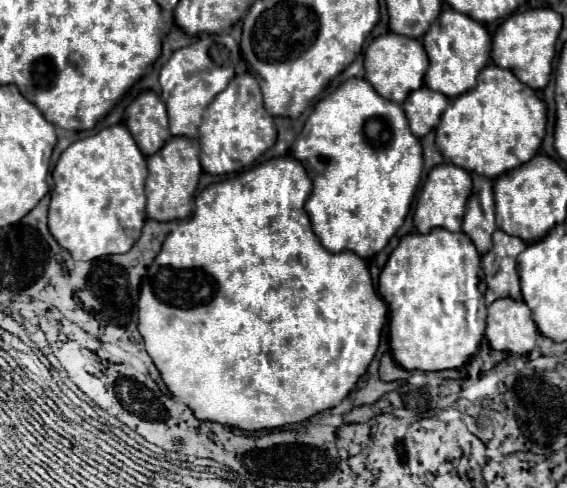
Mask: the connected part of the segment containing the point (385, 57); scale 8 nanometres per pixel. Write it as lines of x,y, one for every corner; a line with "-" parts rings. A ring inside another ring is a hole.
386,33
386,35
374,37
370,45
366,47
364,67
366,67
366,79
372,83
376,93
380,93
382,97
390,101
402,103
404,97
408,97
412,89
420,89
420,85
424,85
422,81
428,69
428,57
418,39
410,39
410,37
396,35
396,33

